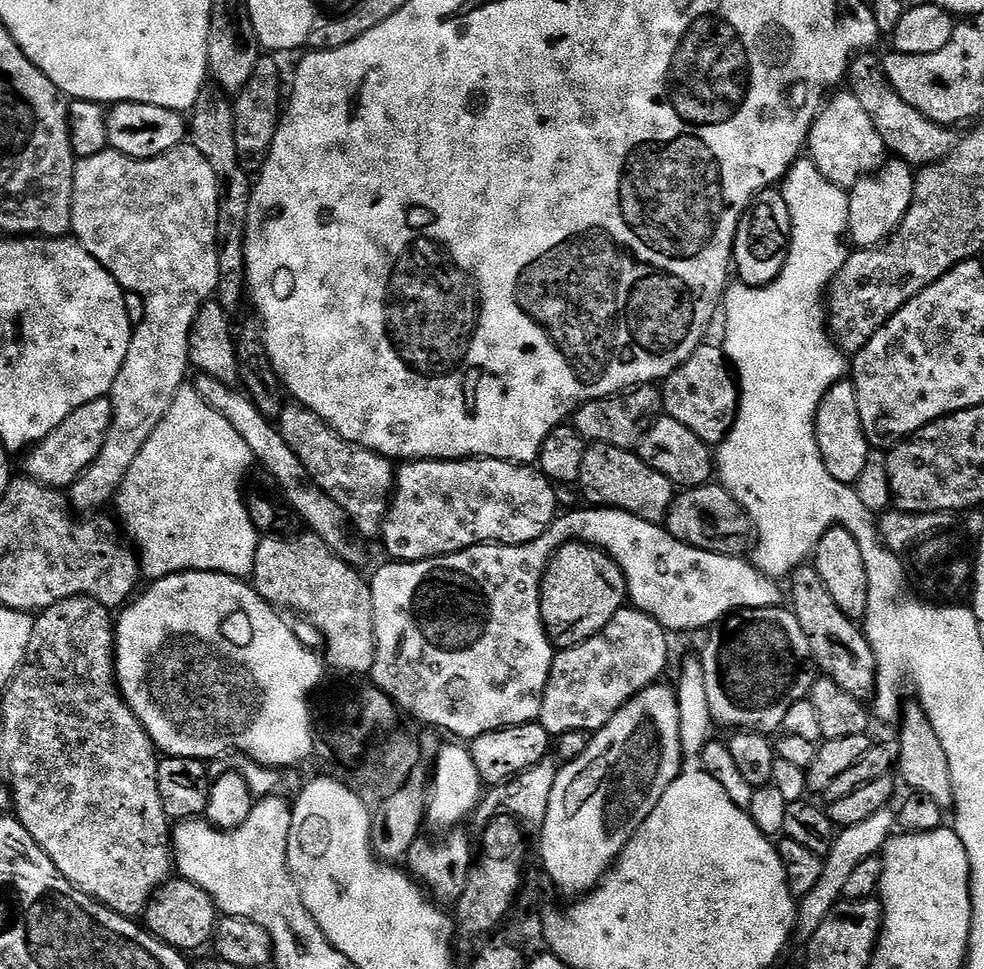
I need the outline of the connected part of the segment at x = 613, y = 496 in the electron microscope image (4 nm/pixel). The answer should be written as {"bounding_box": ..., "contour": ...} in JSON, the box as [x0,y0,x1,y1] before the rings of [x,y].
{"bounding_box":[578,444,674,524],"contour":[[[594,444],[584,449],[582,474],[578,488],[584,491],[589,505],[605,508],[621,508],[643,520],[655,524],[667,517],[674,499],[674,485],[666,474],[658,474],[635,451],[615,448],[609,444]]]}

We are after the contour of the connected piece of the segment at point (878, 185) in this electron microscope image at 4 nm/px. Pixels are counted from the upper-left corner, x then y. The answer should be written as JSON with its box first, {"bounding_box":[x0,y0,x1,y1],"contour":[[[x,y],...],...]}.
{"bounding_box":[848,159,916,249],"contour":[[[889,159],[870,176],[864,176],[848,192],[848,236],[857,249],[878,248],[894,235],[910,210],[916,177],[913,165]]]}

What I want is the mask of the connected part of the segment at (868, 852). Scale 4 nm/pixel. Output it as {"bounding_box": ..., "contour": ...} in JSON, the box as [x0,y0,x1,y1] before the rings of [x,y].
{"bounding_box":[794,808,897,944],"contour":[[[887,808],[874,814],[871,818],[866,818],[856,826],[841,829],[837,833],[831,850],[825,855],[822,877],[818,878],[818,883],[813,890],[801,897],[797,903],[794,929],[796,942],[800,941],[801,944],[806,944],[818,932],[818,927],[822,926],[822,922],[835,911],[836,905],[841,901],[847,879],[861,862],[871,859],[883,851],[884,845],[888,843],[895,831],[897,822],[895,813]]]}

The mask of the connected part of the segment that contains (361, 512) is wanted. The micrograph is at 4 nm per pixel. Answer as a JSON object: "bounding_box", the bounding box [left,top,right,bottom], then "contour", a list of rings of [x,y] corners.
{"bounding_box":[278,407,394,537],"contour":[[[285,407],[278,417],[278,427],[282,438],[286,438],[286,446],[298,454],[309,480],[316,483],[327,496],[334,498],[338,506],[342,506],[351,527],[356,527],[364,536],[379,537],[394,495],[393,461],[377,452],[347,444],[309,408]]]}

